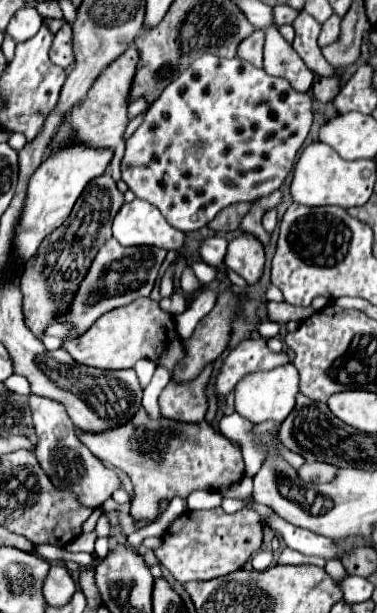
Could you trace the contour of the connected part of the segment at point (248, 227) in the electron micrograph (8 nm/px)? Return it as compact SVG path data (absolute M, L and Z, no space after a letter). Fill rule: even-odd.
M279 190L273 192L273 194L269 194L269 196L265 196L265 198L259 198L257 202L253 202L251 210L247 212L247 216L245 216L243 222L241 222L241 230L243 230L243 232L249 232L249 234L255 234L263 245L267 245L270 240L270 234L263 230L261 218L263 218L263 214L265 214L269 208L277 206L279 202L281 202L281 192L279 192Z

